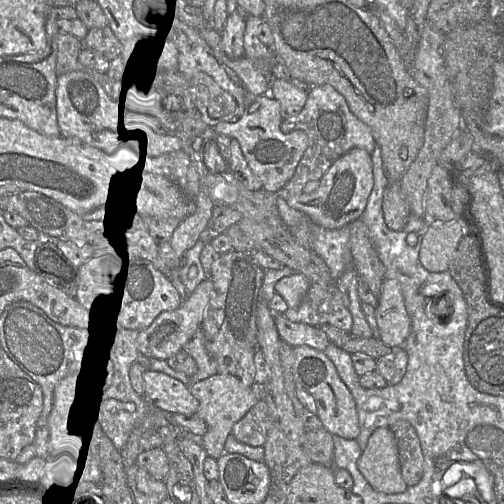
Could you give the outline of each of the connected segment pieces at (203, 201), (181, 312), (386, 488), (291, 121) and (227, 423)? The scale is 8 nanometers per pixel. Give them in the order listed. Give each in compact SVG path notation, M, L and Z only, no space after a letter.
M201 186L195 203L195 212L180 222L170 240L171 247L179 258L182 258L185 252L200 239L215 207L207 192Z
M207 278L197 285L177 309L162 312L149 327L139 333L136 341L139 352L150 359L168 360L181 351L184 345L201 328L212 291L213 281Z
M379 427L373 431L357 466L377 492L397 494L407 489L401 475L397 442L389 427Z
M331 85L311 86L301 112L295 117L283 120L280 129L283 133L302 130L308 139L307 148L294 175L276 192L277 196L285 200L303 193L307 182L320 180L330 166L350 150L360 148L371 153L376 146L369 127L350 111L345 98Z
M216 374L192 383L190 392L199 401L196 415L204 420L207 431L202 436L203 447L208 456L218 459L224 454L224 444L232 427L259 401L251 387L246 386L239 378L232 375Z

